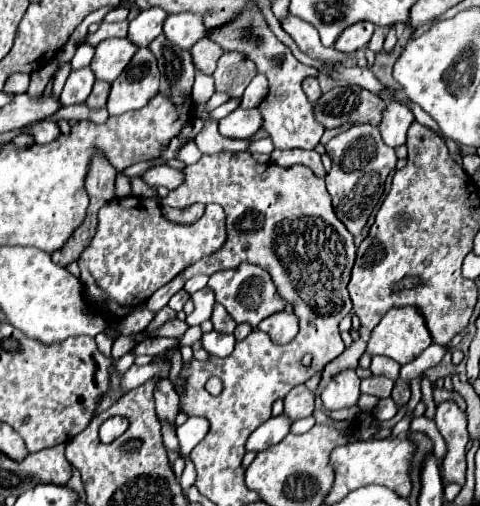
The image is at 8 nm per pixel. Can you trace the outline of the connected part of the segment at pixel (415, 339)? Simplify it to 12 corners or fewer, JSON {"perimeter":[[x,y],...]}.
{"perimeter":[[395,307],[373,329],[369,355],[405,365],[431,343],[415,307]]}

